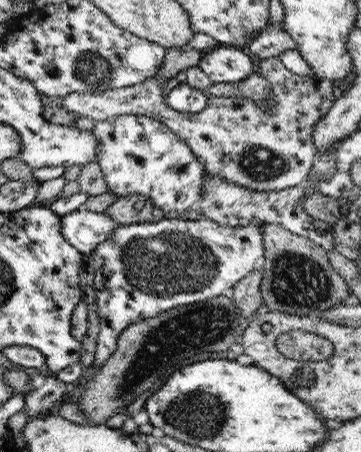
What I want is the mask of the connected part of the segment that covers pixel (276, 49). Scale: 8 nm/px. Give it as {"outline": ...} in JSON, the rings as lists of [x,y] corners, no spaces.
{"outline":[[[275,22],[261,30],[253,43],[248,43],[247,47],[260,59],[267,59],[268,57],[279,57],[285,51],[296,50],[297,43],[287,31],[282,29],[282,24]]]}

